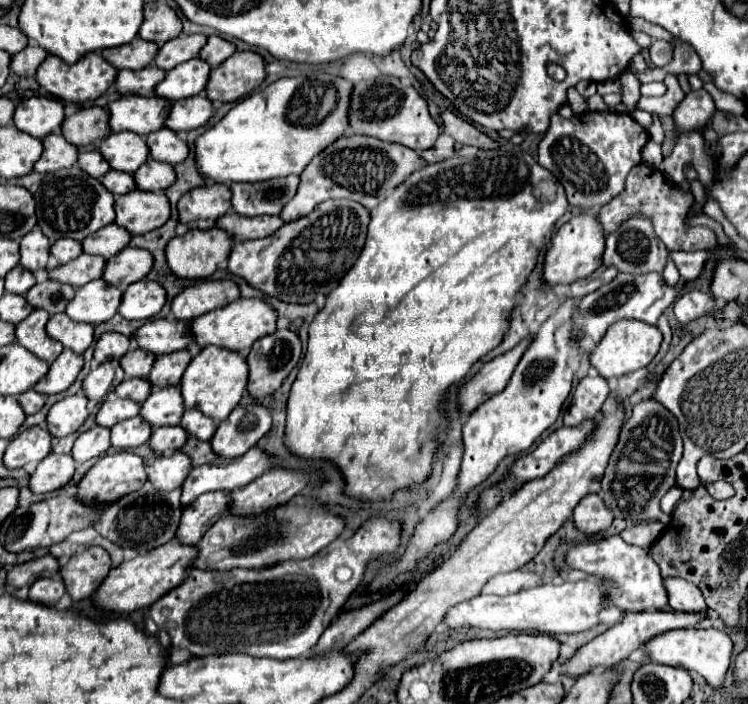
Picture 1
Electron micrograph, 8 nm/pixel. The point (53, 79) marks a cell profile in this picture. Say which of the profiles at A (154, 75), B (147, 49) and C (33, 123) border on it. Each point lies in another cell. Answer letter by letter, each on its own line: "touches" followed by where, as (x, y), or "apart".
A: touches (115, 78)
B: touches (108, 61)
C: touches (53, 96)

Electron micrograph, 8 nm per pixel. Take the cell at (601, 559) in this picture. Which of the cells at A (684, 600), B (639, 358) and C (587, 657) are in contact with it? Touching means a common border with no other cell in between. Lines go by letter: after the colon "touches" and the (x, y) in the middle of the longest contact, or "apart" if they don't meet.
A: touches (667, 592)
B: apart
C: touches (655, 610)

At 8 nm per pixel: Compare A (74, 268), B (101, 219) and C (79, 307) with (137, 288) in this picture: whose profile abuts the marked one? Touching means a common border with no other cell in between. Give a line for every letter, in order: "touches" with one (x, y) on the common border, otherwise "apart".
A: apart
B: apart
C: touches (120, 302)

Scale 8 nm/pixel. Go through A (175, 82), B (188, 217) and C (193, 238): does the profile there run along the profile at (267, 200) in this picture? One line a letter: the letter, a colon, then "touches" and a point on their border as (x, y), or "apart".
A: apart
B: touches (230, 196)
C: apart

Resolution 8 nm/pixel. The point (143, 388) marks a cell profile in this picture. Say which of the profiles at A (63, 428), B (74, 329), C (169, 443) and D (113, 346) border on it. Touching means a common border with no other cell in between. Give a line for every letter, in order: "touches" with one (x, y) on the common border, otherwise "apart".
A: apart
B: apart
C: apart
D: apart

